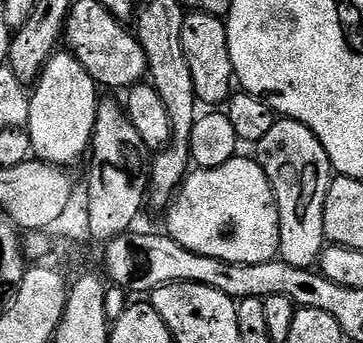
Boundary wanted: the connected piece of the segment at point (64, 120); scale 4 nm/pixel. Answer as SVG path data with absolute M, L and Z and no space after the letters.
M57 51L46 63L31 89L27 132L33 144L32 156L48 165L70 167L90 152L99 104L99 86L87 75L83 63L68 51Z

